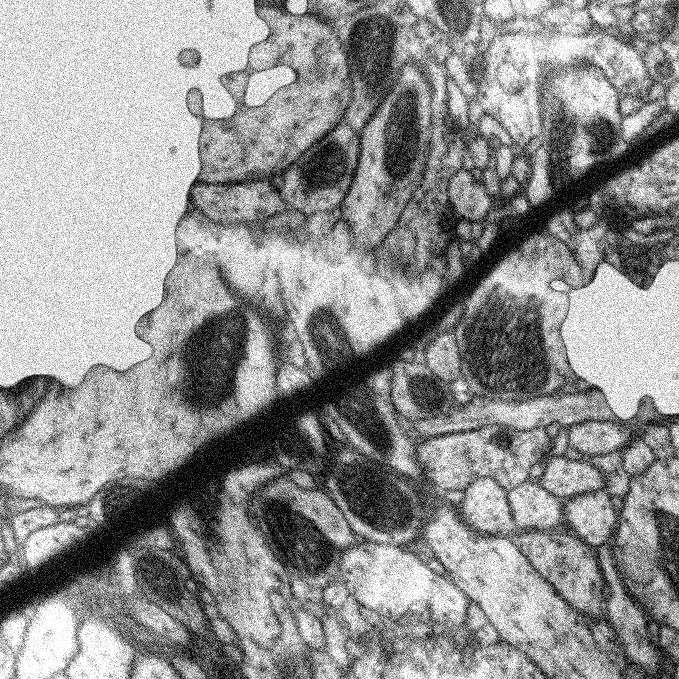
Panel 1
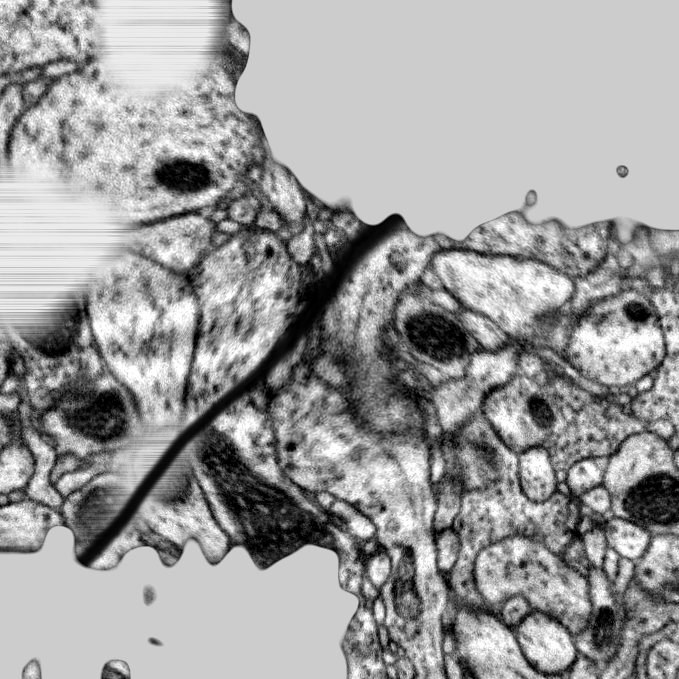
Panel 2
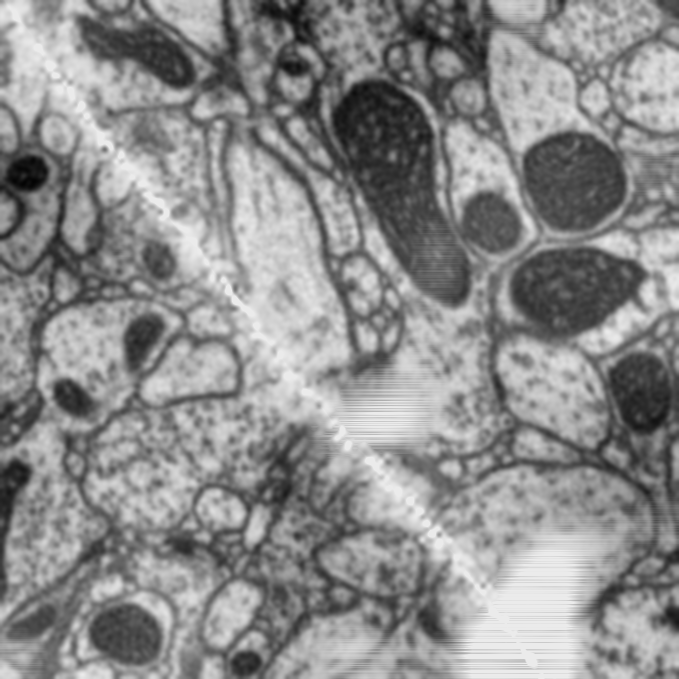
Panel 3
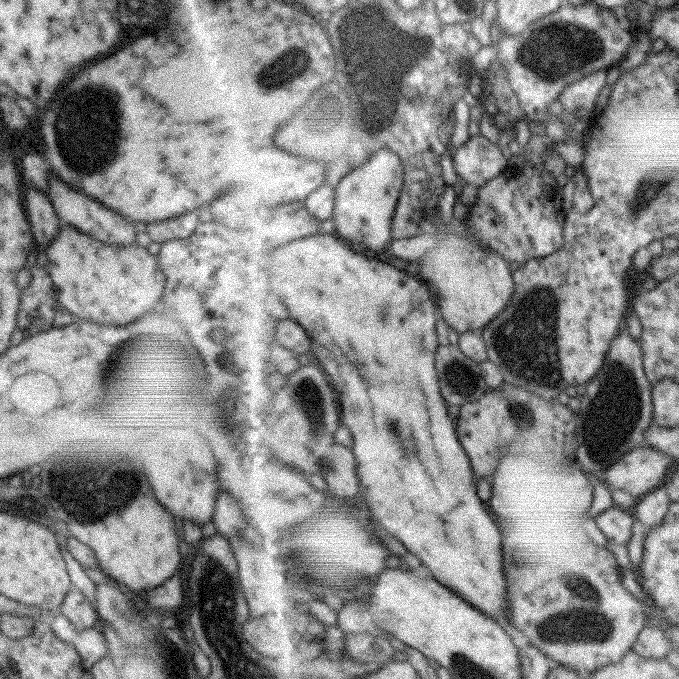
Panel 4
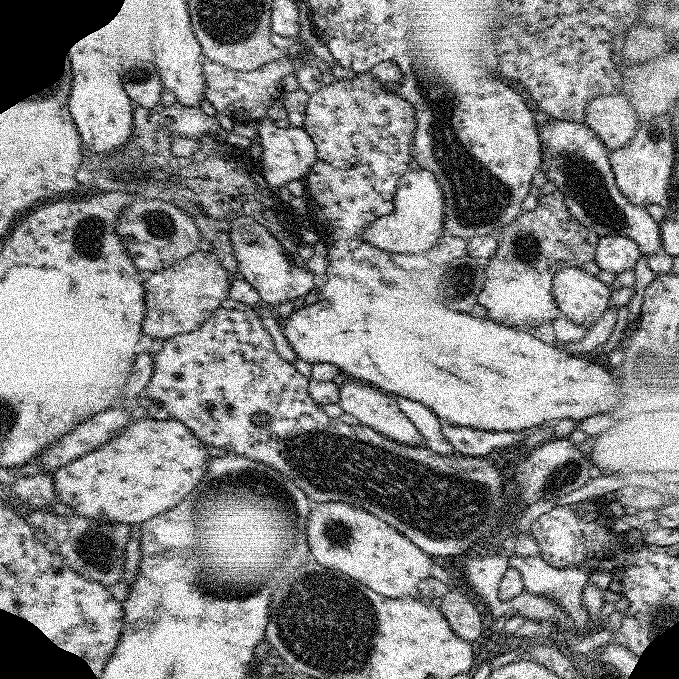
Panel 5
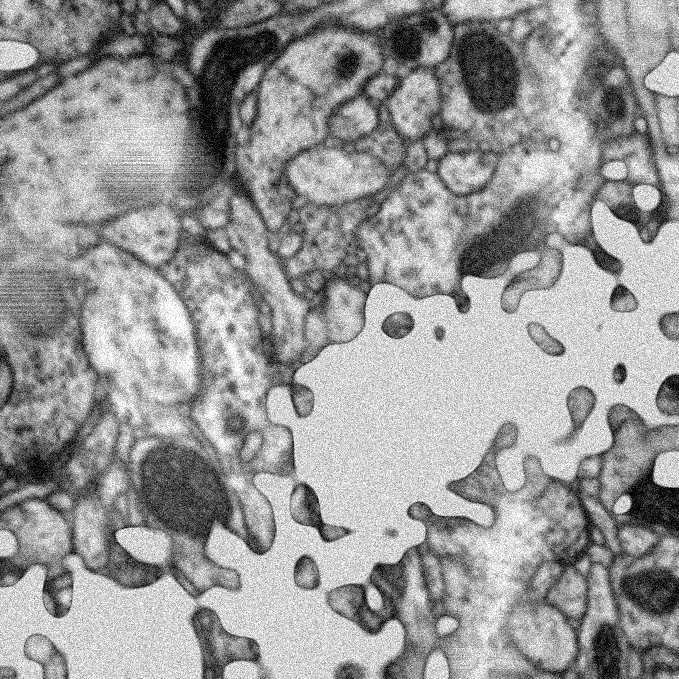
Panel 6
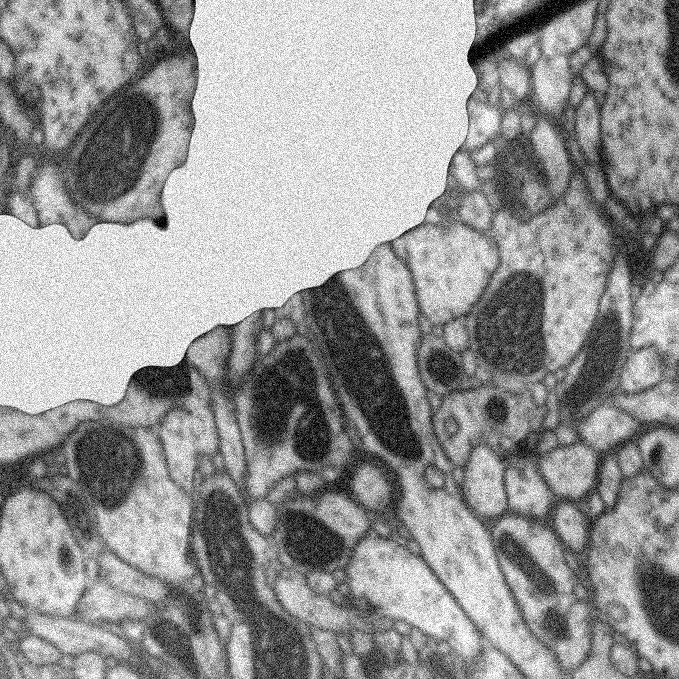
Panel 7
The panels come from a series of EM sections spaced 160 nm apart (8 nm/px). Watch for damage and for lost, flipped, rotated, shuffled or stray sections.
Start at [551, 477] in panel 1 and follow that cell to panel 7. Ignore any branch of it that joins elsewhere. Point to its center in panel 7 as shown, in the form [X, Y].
[573, 472]

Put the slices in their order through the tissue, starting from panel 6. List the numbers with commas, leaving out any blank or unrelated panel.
6, 2, 3, 5, 4, 7, 1

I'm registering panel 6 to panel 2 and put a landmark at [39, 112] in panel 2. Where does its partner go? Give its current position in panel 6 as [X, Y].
[28, 114]

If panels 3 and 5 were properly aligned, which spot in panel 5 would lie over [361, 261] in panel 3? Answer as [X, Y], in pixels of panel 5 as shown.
[372, 409]

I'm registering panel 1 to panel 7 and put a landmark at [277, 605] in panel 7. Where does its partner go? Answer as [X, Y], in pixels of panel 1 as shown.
[285, 625]

